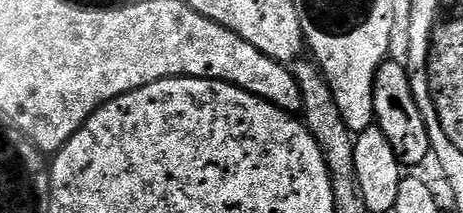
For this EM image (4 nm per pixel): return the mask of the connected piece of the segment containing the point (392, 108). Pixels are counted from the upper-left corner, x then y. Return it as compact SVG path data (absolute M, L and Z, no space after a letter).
M394 58L384 60L377 70L375 89L373 90L373 106L375 107L375 124L389 138L393 152L397 154L399 163L404 169L415 170L432 155L429 130L425 126L425 118L421 114L421 106L417 106L417 98L413 94L411 73L406 63L398 64Z

